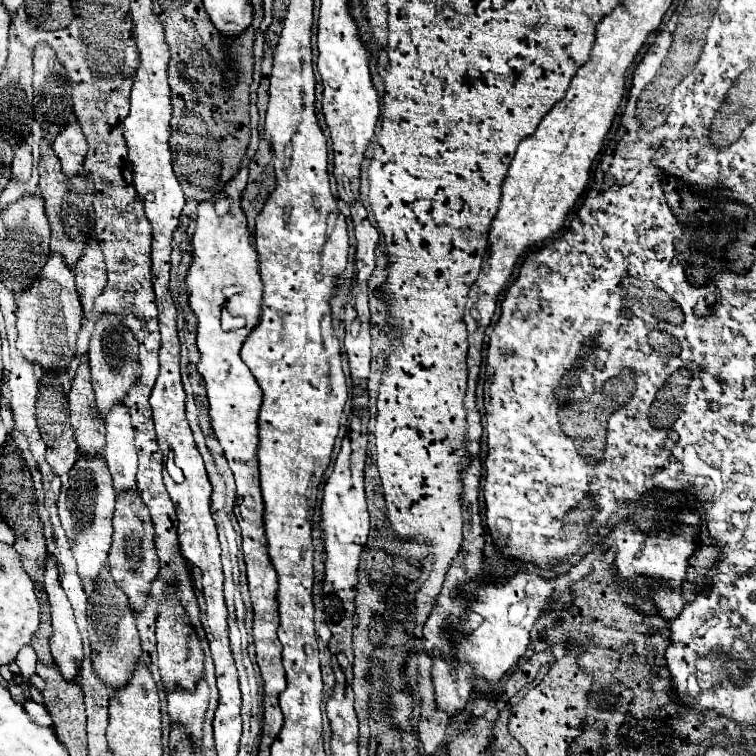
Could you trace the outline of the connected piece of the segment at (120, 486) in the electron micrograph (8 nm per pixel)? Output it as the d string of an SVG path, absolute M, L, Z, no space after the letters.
M116 405L106 415L106 463L114 481L114 491L132 491L136 487L138 457L134 449L134 429L128 409Z

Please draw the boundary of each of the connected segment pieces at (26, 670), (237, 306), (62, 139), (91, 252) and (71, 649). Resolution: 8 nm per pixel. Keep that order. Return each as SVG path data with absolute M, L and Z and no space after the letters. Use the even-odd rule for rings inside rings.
M24 645L24 647L20 649L18 657L16 657L16 663L18 663L22 677L22 683L20 683L20 685L22 685L22 689L24 689L26 701L30 699L30 689L28 689L28 683L26 683L26 681L35 673L37 662L37 655L30 645Z
M266 23L260 25L256 31L254 41L254 83L252 83L252 105L250 105L250 129L252 139L246 151L246 157L242 161L240 171L224 185L226 193L238 195L238 199L232 197L230 211L226 215L216 215L214 205L210 201L202 201L196 211L196 231L192 237L192 263L186 273L186 289L188 289L188 301L190 309L194 311L198 319L198 349L202 353L198 361L198 371L204 377L206 391L208 391L208 403L210 403L210 417L212 417L212 429L224 449L224 455L228 459L230 469L258 469L256 459L256 445L258 445L258 405L262 403L262 391L258 389L258 383L254 381L254 375L246 369L246 365L240 361L240 347L246 335L254 329L260 317L260 301L262 301L262 281L258 275L258 257L256 249L250 243L246 217L240 209L240 195L246 187L248 179L248 161L252 159L254 151L258 149L258 111L254 105L254 91L260 81L260 61L262 61L262 43L264 43L264 31L268 29ZM226 287L238 287L240 293L234 293L232 297L224 295ZM226 307L228 313L234 317L244 317L246 325L224 331L220 325L220 309Z
M78 123L68 125L56 137L52 147L54 147L56 157L62 163L62 173L66 177L74 177L80 171L80 167L84 163L84 157L86 157L86 151L88 151L88 143L86 143L86 139L82 135L80 125Z
M96 241L90 243L82 259L78 261L76 269L76 287L80 295L80 303L84 313L92 313L94 309L94 299L104 293L106 287L106 267L104 267L104 257L100 251L100 245Z
M48 557L44 573L44 589L48 593L50 611L52 611L52 637L50 649L54 665L60 669L66 681L76 681L82 665L82 637L74 623L72 605L60 587L58 581L58 563L54 557Z

